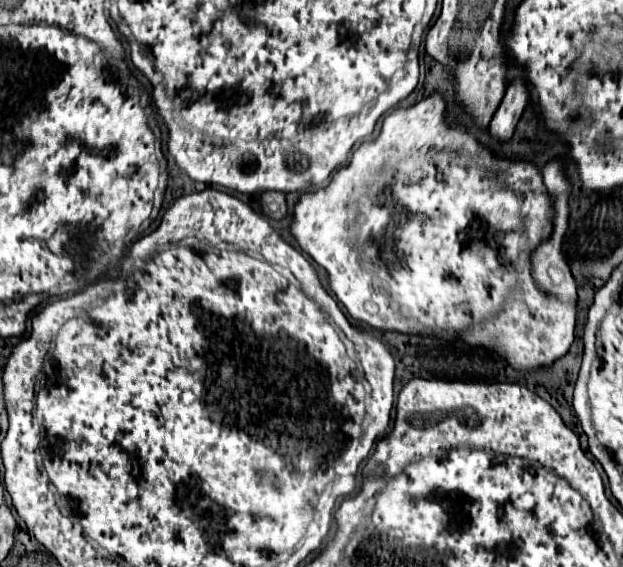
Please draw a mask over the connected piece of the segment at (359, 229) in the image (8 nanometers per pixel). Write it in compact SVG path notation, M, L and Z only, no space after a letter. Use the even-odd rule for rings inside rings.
M434 93L434 95L426 97L424 101L412 105L410 109L394 109L390 115L386 115L380 137L376 141L372 141L372 143L364 143L354 153L352 163L348 167L344 167L342 171L338 171L328 187L318 189L316 193L304 193L298 199L298 203L294 205L292 235L296 237L298 245L320 267L324 267L328 271L330 289L342 301L342 305L348 309L352 319L360 321L362 325L370 325L370 327L374 327L377 330L398 331L409 335L443 334L448 337L454 335L461 338L462 341L466 341L468 345L482 345L492 349L492 351L500 351L510 361L510 365L514 369L549 367L568 353L568 349L570 349L572 341L574 341L576 305L562 305L556 299L548 299L546 294L541 292L535 283L532 283L532 277L530 277L528 255L530 255L530 251L538 247L540 242L550 236L554 219L552 199L543 183L542 174L538 167L532 163L517 161L514 164L509 159L512 174L508 179L508 183L506 183L508 191L504 191L502 189L504 183L500 179L496 179L494 175L490 175L493 173L490 173L490 169L487 169L487 166L490 166L490 159L496 159L496 154L487 150L494 150L494 148L481 146L469 128L454 127L454 124L444 117L444 111L446 111L446 105L444 105L442 95Z

